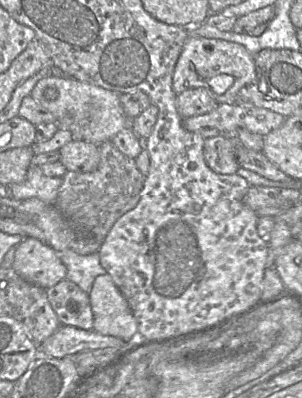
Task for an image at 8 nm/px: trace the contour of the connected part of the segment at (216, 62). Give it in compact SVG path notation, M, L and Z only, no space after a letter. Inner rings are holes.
M189 35L175 65L172 88L178 95L185 90L204 88L219 104L235 104L239 91L256 75L253 55L236 43Z

